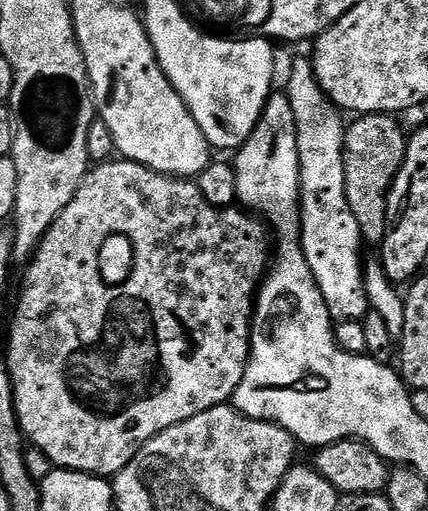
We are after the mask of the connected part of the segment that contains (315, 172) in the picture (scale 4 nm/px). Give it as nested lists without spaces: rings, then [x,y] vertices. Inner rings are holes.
[[[311,59],[293,62],[286,94],[294,106],[300,155],[300,242],[304,245],[304,257],[333,321],[363,321],[370,309],[368,296],[364,292],[365,265],[360,264],[362,237],[358,222],[354,222],[354,214],[350,214],[350,202],[346,198],[345,117],[316,80]]]

